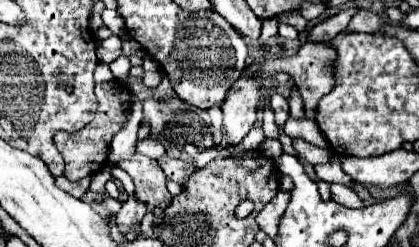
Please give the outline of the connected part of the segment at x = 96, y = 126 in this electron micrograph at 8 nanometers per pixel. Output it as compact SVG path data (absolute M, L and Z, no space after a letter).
M110 80L108 84L98 84L96 86L96 94L98 94L98 112L94 116L94 122L90 122L90 126L84 126L82 130L74 132L74 134L64 134L58 132L54 136L54 144L56 148L62 152L64 160L66 160L66 168L64 168L64 176L70 182L78 182L88 174L94 174L98 170L102 170L102 166L106 164L106 154L108 154L108 146L112 136L122 128L122 124L128 118L128 108L130 108L130 92L128 88L118 82L118 80Z

